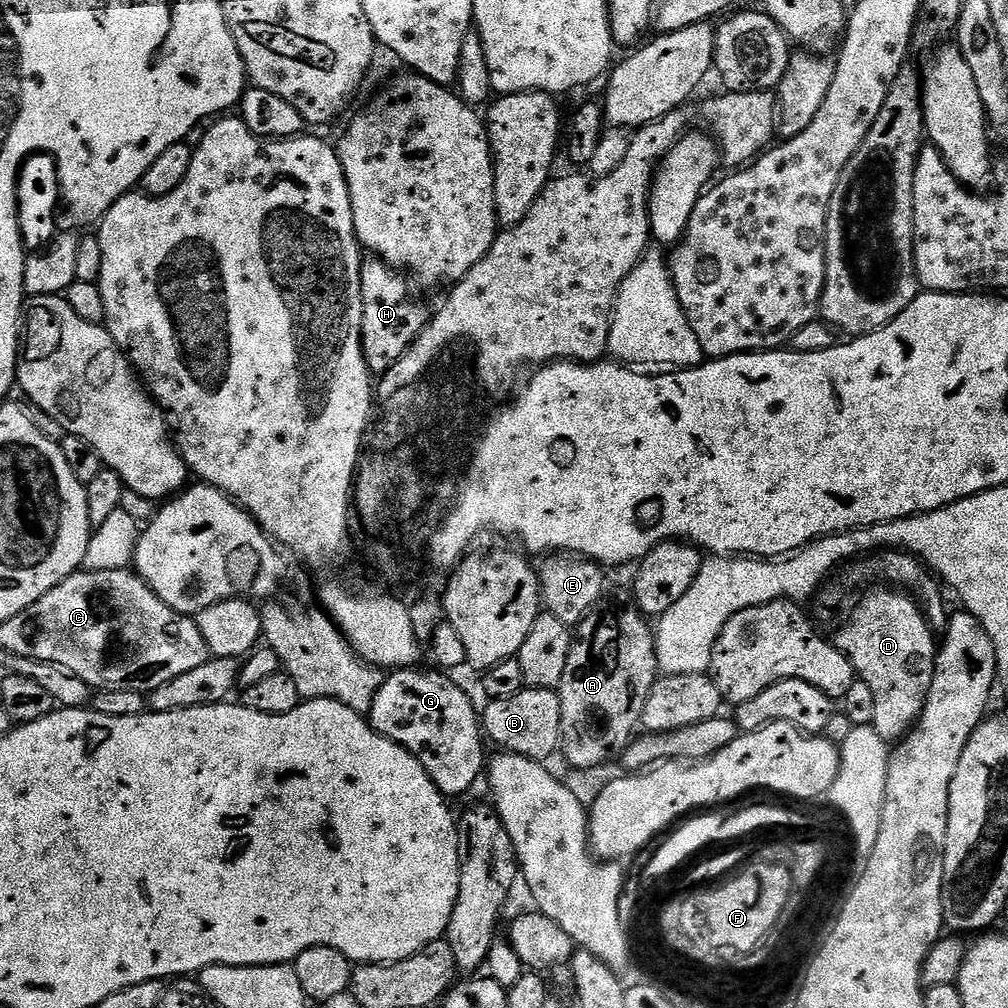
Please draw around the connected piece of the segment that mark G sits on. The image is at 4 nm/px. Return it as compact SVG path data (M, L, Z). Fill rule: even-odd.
M415 667L385 675L384 685L374 694L370 723L375 732L402 746L426 770L445 797L463 797L474 778L486 771L482 720L472 700L440 670L416 672Z

